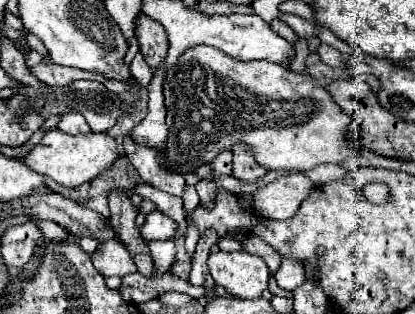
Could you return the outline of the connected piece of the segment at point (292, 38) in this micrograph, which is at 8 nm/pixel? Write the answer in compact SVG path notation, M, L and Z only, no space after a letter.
M274 20L272 24L270 24L270 28L278 34L278 36L282 36L282 38L288 38L288 42L294 46L296 42L298 42L298 36L294 34L294 30L288 26L288 24L284 24L284 22L280 22L280 20Z

